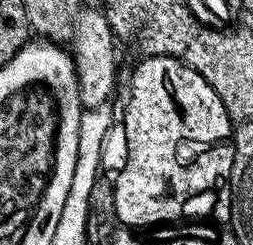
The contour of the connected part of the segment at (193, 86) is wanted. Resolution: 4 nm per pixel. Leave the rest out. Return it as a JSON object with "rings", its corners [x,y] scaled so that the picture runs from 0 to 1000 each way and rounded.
{"rings":[[[593,224],[561,237],[561,257],[526,290],[526,327],[510,339],[510,408],[494,420],[494,584],[510,596],[510,637],[494,649],[494,686],[462,714],[462,751],[447,763],[447,861],[462,873],[462,910],[530,935],[573,935],[585,910],[636,910],[668,918],[688,902],[715,902],[727,878],[779,861],[794,841],[830,845],[862,914],[901,914],[913,886],[913,771],[905,727],[913,722],[913,673],[921,669],[921,576],[929,506],[905,482],[897,445],[881,445],[881,412],[850,396],[850,363],[802,331],[771,282],[755,282],[719,241],[660,233],[656,224]]]}

